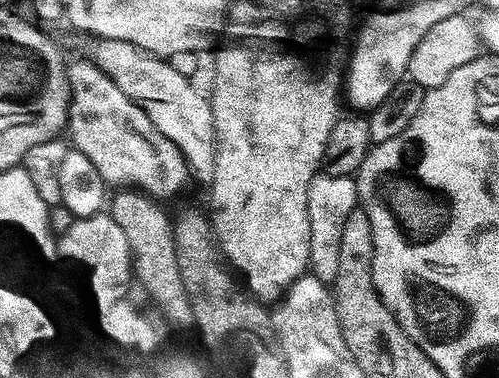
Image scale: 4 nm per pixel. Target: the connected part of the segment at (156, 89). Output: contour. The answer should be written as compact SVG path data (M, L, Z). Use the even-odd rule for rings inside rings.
M99 39L84 41L81 56L100 67L100 71L104 71L104 75L108 75L108 79L112 79L112 83L116 83L116 87L128 95L128 99L132 99L146 112L156 131L174 143L186 157L191 174L197 180L199 177L205 183L213 182L218 144L214 130L214 112L207 94L202 94L191 78L180 75L169 60L155 57L153 53L132 43Z

